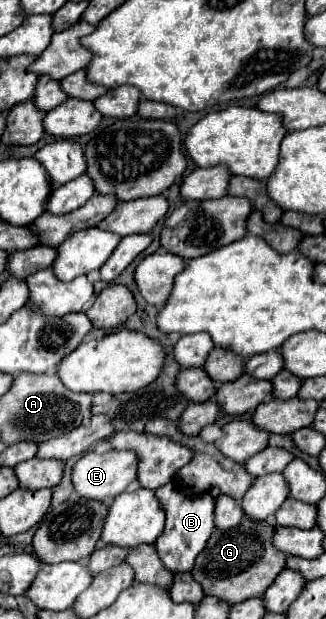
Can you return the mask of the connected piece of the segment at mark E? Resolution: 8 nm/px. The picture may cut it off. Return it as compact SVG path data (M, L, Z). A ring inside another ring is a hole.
M110 449L106 453L88 451L72 469L72 483L80 497L96 499L102 503L112 503L116 495L124 493L126 487L136 481L136 453L130 451L116 451Z

